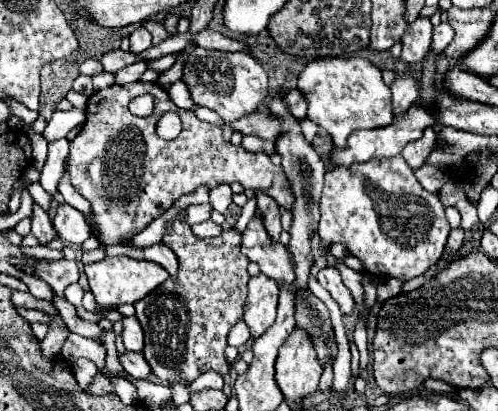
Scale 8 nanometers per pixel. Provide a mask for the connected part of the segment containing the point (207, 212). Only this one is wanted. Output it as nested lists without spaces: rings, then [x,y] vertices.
[[[197,204],[197,206],[189,206],[187,208],[187,222],[189,224],[197,224],[197,222],[203,222],[203,220],[209,220],[211,218],[211,204]]]

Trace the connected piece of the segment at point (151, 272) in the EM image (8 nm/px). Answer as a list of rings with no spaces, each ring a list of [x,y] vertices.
[[[127,256],[117,258],[103,258],[101,262],[85,264],[85,274],[89,278],[91,292],[95,296],[95,302],[99,306],[111,306],[111,304],[135,304],[137,300],[145,298],[151,290],[155,290],[159,284],[167,280],[167,270],[163,270],[155,262],[147,260],[133,260]]]

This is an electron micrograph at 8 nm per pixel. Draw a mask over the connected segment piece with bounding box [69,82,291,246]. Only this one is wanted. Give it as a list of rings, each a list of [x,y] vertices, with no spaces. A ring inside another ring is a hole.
[[[133,82],[127,86],[111,86],[99,90],[89,98],[85,112],[87,120],[81,132],[75,136],[75,140],[71,140],[69,176],[73,188],[91,204],[91,226],[93,226],[91,234],[101,242],[101,246],[127,244],[135,234],[147,228],[163,212],[167,212],[175,200],[179,200],[183,194],[193,192],[199,186],[215,188],[217,184],[239,182],[249,190],[259,190],[271,196],[287,210],[291,208],[291,190],[287,186],[287,178],[281,166],[275,166],[271,158],[263,152],[247,152],[243,146],[233,146],[229,140],[223,140],[219,126],[199,120],[191,110],[177,108],[169,100],[167,92],[155,82]],[[143,94],[151,94],[155,98],[155,110],[153,116],[137,118],[129,112],[127,104]],[[165,112],[175,112],[183,122],[183,130],[175,140],[163,140],[155,132],[155,126]]]

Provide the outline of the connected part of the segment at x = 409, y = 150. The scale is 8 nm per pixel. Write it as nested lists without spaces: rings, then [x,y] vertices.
[[[427,128],[425,134],[423,134],[423,138],[415,140],[415,142],[411,142],[411,144],[407,144],[407,146],[403,148],[401,156],[407,160],[407,164],[409,164],[413,170],[417,170],[417,168],[421,168],[421,166],[425,164],[427,156],[431,154],[431,150],[433,150],[433,146],[435,146],[435,140],[437,140],[435,130],[433,130],[433,128]]]

